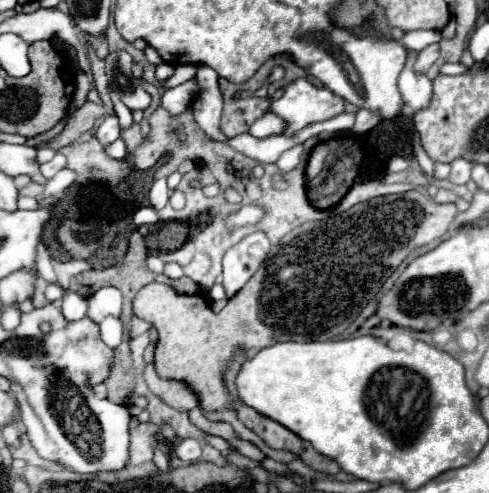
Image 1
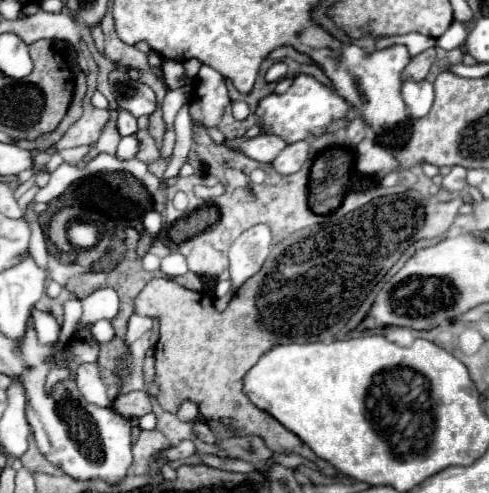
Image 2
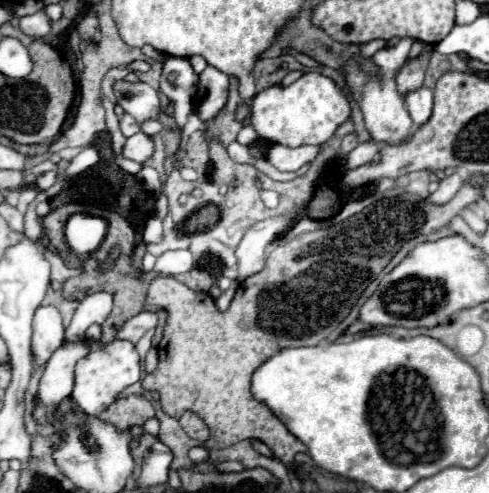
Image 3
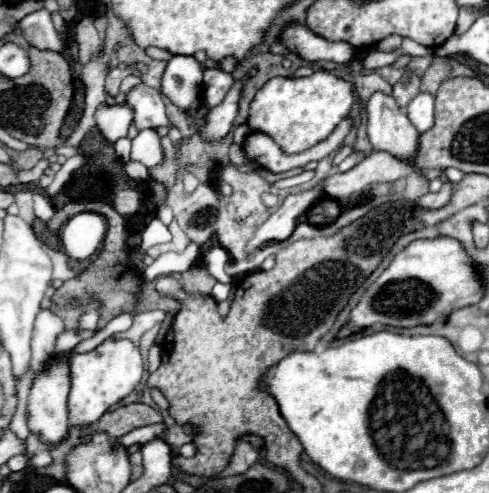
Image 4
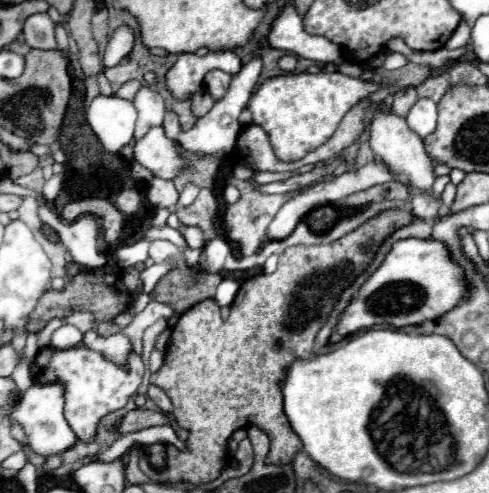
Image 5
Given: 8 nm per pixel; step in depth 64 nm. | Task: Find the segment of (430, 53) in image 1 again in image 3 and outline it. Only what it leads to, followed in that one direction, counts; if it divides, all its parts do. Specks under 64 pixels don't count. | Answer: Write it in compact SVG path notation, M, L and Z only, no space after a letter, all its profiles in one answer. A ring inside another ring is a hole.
M422 54L422 56L418 56L416 60L410 60L408 64L402 66L400 74L396 76L396 88L398 88L398 94L400 94L402 98L422 86L424 68L426 68L426 64L428 64L428 58L430 58L430 54Z

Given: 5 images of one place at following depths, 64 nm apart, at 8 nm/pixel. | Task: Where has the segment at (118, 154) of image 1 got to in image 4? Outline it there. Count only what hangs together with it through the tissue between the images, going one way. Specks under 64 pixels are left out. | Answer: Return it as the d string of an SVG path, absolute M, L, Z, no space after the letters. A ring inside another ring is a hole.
M144 130L132 140L132 152L130 160L142 162L146 168L156 168L164 162L164 150L162 150L162 138L156 130Z

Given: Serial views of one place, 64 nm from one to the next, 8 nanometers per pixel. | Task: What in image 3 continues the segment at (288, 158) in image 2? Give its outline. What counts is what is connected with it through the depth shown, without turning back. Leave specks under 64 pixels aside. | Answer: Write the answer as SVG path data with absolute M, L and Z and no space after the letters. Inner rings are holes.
M278 144L266 146L266 160L282 170L282 172L296 172L306 162L312 162L320 152L320 146L304 146L304 148L280 148Z

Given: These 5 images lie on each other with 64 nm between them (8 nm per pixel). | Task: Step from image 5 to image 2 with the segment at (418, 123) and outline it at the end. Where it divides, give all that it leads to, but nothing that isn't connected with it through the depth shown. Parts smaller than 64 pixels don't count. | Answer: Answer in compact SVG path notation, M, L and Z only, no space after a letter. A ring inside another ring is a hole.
M408 80L402 84L402 98L410 110L410 118L418 120L430 112L434 102L434 88L428 80L422 82Z

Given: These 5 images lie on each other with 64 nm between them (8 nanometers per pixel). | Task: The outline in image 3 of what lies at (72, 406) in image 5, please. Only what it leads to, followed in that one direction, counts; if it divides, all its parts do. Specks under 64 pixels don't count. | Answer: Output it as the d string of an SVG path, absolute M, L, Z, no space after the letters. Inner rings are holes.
M112 340L100 348L94 348L86 358L76 362L76 380L72 390L72 400L88 416L100 416L116 398L134 382L140 380L140 356L136 346L128 340Z

